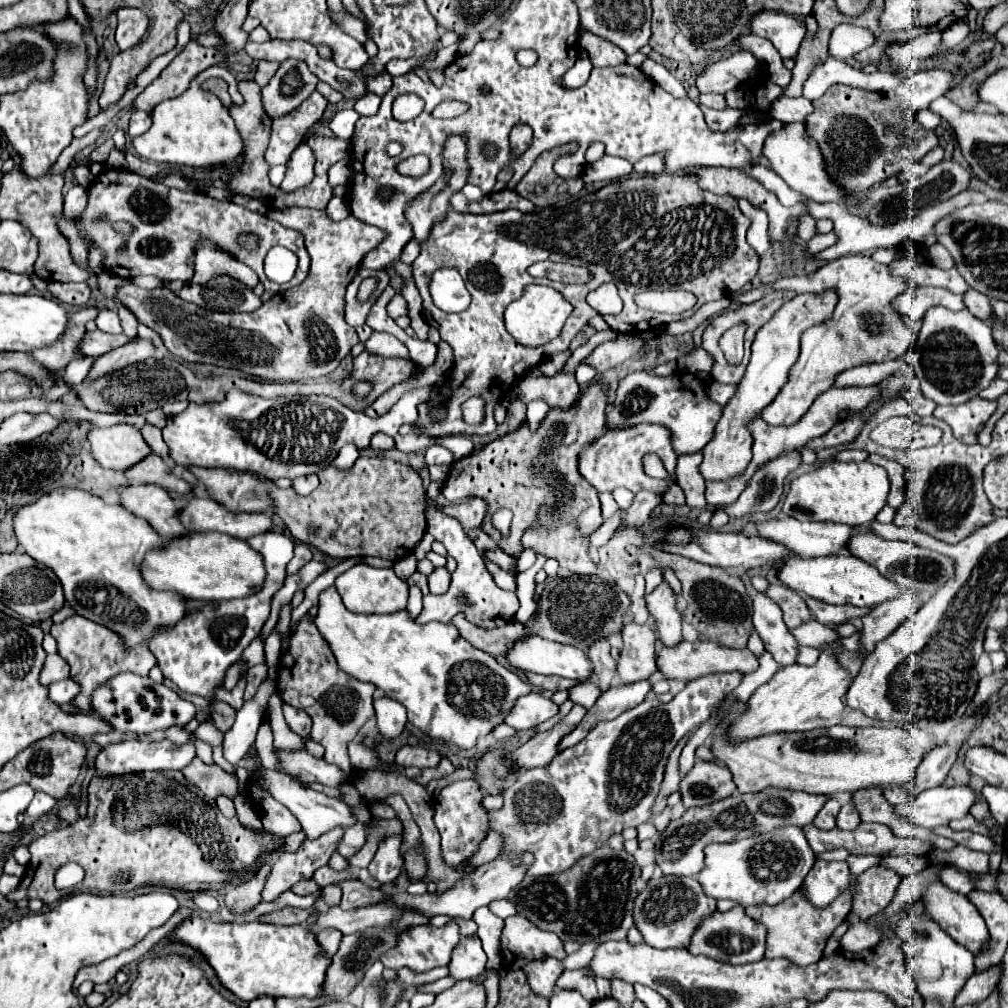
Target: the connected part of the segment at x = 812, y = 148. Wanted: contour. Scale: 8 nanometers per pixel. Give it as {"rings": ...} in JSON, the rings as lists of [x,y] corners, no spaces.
{"rings":[[[786,123],[782,129],[770,133],[764,141],[764,149],[762,149],[762,155],[766,157],[768,161],[768,167],[778,175],[782,177],[792,189],[800,191],[802,195],[806,195],[808,199],[814,199],[818,203],[824,203],[824,201],[844,201],[846,195],[840,191],[838,185],[834,185],[826,171],[824,171],[824,159],[822,159],[822,153],[816,145],[814,139],[808,137],[806,133],[806,127],[804,123]]]}

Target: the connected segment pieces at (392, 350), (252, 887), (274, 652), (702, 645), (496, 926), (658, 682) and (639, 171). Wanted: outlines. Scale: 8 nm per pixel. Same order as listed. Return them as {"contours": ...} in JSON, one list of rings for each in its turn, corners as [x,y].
{"contours":[[[[373,332],[364,344],[366,350],[384,358],[401,357],[410,361],[406,346],[390,334]]],[[[262,865],[260,871],[258,871],[258,875],[256,875],[252,881],[228,889],[226,895],[224,895],[226,907],[228,907],[234,915],[244,915],[244,913],[252,911],[252,909],[262,901],[260,891],[262,891],[264,881],[268,879],[268,875],[270,875],[270,865]]],[[[272,629],[271,635],[265,641],[264,652],[266,657],[266,665],[271,667],[273,664],[277,663],[280,659],[280,649],[281,649],[281,639],[278,633]]],[[[682,641],[680,645],[676,645],[674,649],[664,647],[658,653],[658,671],[670,681],[670,679],[678,679],[678,681],[690,681],[696,679],[700,675],[708,675],[708,673],[716,673],[716,671],[742,671],[742,673],[752,673],[758,669],[758,659],[754,653],[750,653],[750,649],[726,649],[724,645],[718,645],[714,641]]],[[[482,907],[482,909],[476,909],[474,911],[474,917],[472,917],[478,925],[478,937],[484,945],[484,951],[488,955],[488,961],[486,961],[486,969],[484,973],[480,973],[478,977],[472,977],[470,981],[474,983],[484,983],[486,981],[486,971],[492,971],[492,969],[498,969],[500,967],[500,931],[504,927],[504,921],[500,917],[496,917],[488,907]]],[[[654,673],[652,677],[650,677],[650,681],[652,681],[652,693],[668,693],[670,691],[670,685],[668,685],[668,681],[660,675],[660,673]]],[[[654,155],[654,157],[644,157],[642,161],[638,161],[634,165],[634,173],[636,175],[660,175],[664,169],[664,161]]]]}

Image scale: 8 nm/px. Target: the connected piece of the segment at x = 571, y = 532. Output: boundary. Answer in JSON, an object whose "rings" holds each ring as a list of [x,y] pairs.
{"rings":[[[576,525],[529,530],[522,537],[522,547],[534,549],[536,555],[556,559],[558,565],[570,573],[596,573],[596,565],[588,555],[588,541],[578,533]]]}

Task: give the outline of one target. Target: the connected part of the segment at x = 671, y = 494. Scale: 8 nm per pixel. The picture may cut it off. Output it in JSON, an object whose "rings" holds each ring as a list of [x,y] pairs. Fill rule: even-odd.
{"rings":[[[678,483],[670,485],[670,491],[666,493],[666,501],[672,503],[672,505],[684,505],[684,493],[682,493]]]}

